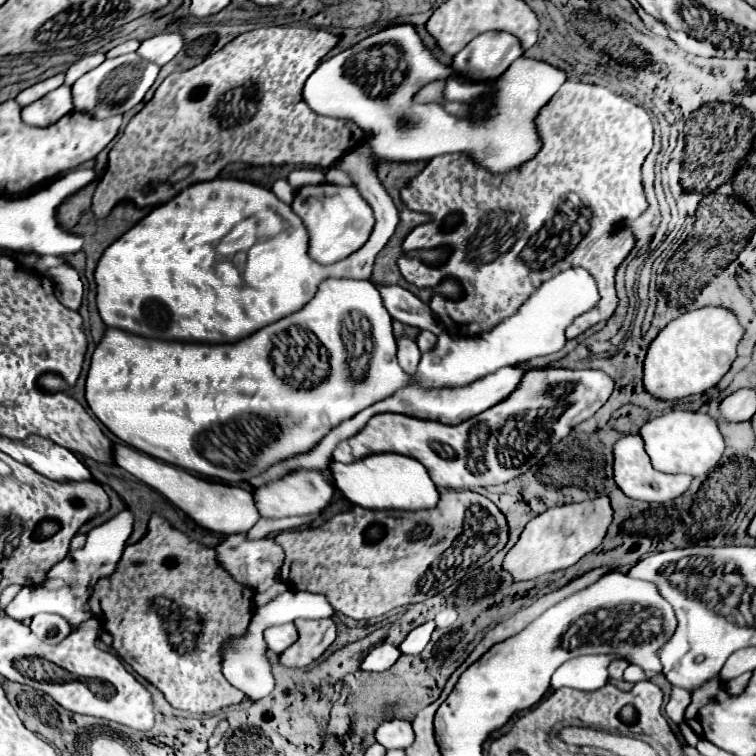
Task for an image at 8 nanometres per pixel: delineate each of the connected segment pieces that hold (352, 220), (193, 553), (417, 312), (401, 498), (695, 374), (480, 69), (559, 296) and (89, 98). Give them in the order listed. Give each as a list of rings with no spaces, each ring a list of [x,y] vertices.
[[[328,183],[302,187],[294,195],[292,211],[304,221],[304,227],[308,229],[308,255],[312,255],[318,265],[332,265],[350,257],[370,239],[374,229],[372,209],[354,187],[336,187]]]
[[[154,515],[154,517],[150,519],[150,523],[148,523],[148,533],[146,533],[146,537],[144,537],[140,543],[136,543],[136,545],[128,545],[128,547],[124,549],[118,565],[116,565],[114,575],[102,579],[102,585],[100,585],[100,615],[98,615],[98,619],[100,619],[100,623],[102,623],[102,629],[108,631],[108,633],[114,637],[114,643],[112,643],[114,651],[116,651],[138,675],[142,675],[142,677],[144,677],[146,681],[150,681],[156,689],[160,689],[160,691],[164,693],[166,701],[168,701],[172,707],[182,709],[182,711],[186,711],[186,709],[206,709],[206,711],[190,711],[190,713],[214,713],[214,711],[220,711],[220,709],[224,709],[224,707],[236,705],[236,703],[240,703],[240,701],[246,697],[242,691],[238,691],[236,687],[232,687],[232,685],[224,679],[224,675],[220,673],[220,653],[218,653],[218,651],[220,651],[220,645],[222,645],[224,639],[228,639],[228,637],[232,637],[232,635],[242,635],[242,633],[246,631],[246,627],[248,627],[248,623],[250,623],[250,617],[254,615],[254,609],[256,609],[256,607],[254,607],[254,593],[252,593],[252,589],[240,585],[238,581],[232,581],[232,577],[230,577],[224,569],[218,567],[218,563],[216,563],[216,559],[214,559],[214,549],[208,549],[208,547],[204,547],[204,545],[200,545],[200,543],[196,543],[196,541],[190,541],[182,531],[172,529],[172,527],[166,523],[166,519]]]
[[[380,285],[378,291],[392,319],[404,325],[418,327],[422,331],[432,331],[434,335],[442,333],[442,327],[438,327],[440,323],[436,321],[432,309],[426,303],[422,303],[418,297],[414,297],[410,291],[398,285]]]
[[[394,453],[368,455],[364,457],[364,461],[354,461],[348,465],[331,462],[329,467],[333,473],[334,483],[344,493],[344,497],[352,505],[360,505],[364,509],[418,511],[418,509],[432,509],[438,501],[438,489],[430,481],[424,465],[404,455]]]
[[[702,307],[670,321],[650,343],[644,367],[644,391],[660,401],[678,401],[690,395],[702,395],[714,387],[736,359],[736,345],[744,329],[736,317],[722,307]]]
[[[486,31],[454,55],[452,67],[458,75],[470,81],[494,81],[522,53],[520,41],[514,35],[504,31]]]
[[[568,269],[568,271],[564,271],[564,273],[558,273],[556,277],[552,277],[552,279],[548,279],[522,307],[520,307],[520,311],[516,313],[516,315],[512,315],[512,317],[508,317],[504,323],[500,323],[500,325],[496,325],[492,331],[486,331],[486,333],[480,333],[480,335],[472,335],[472,337],[458,337],[458,335],[450,335],[450,333],[444,333],[444,337],[438,337],[438,339],[444,339],[444,343],[442,341],[438,341],[438,345],[428,353],[428,359],[424,359],[424,361],[420,361],[420,365],[418,365],[418,375],[420,375],[420,383],[424,383],[424,385],[428,385],[428,387],[456,387],[456,385],[466,385],[466,383],[470,383],[470,381],[474,381],[474,379],[480,379],[480,377],[484,377],[484,375],[488,375],[488,373],[494,373],[496,369],[500,369],[500,367],[508,367],[508,365],[516,365],[516,363],[520,363],[520,361],[528,361],[528,359],[532,359],[532,357],[542,357],[542,355],[550,355],[550,353],[556,353],[556,351],[560,351],[562,347],[564,347],[564,343],[566,343],[566,337],[564,337],[564,329],[572,323],[572,319],[574,317],[578,317],[580,313],[584,313],[584,311],[588,311],[590,307],[594,307],[596,305],[596,301],[598,301],[600,297],[598,297],[598,289],[596,289],[596,281],[592,279],[592,275],[588,273],[588,271],[584,271],[584,269]]]
[[[136,53],[120,55],[116,59],[106,59],[92,71],[84,73],[78,81],[72,83],[72,103],[74,109],[80,109],[82,113],[90,113],[92,117],[110,117],[110,115],[122,115],[124,111],[132,109],[138,105],[144,97],[144,93],[152,87],[156,75],[158,75],[158,65],[148,63],[140,59]]]

